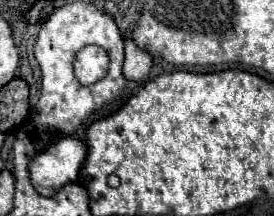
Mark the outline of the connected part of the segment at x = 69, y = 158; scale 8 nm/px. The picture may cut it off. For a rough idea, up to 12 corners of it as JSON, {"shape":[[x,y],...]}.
{"shape":[[60,137],[28,163],[30,183],[54,195],[76,181],[86,145]]}

